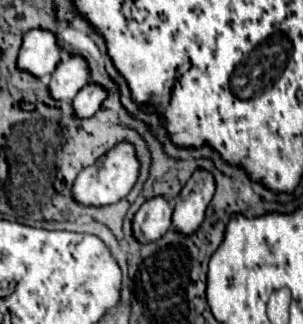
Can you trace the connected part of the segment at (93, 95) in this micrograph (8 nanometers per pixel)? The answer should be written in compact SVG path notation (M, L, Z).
M88 82L76 94L76 98L72 100L72 106L74 106L76 116L80 116L80 118L94 116L102 108L102 104L104 104L106 98L108 98L108 90L106 88L100 90L100 86L92 86L92 82Z

